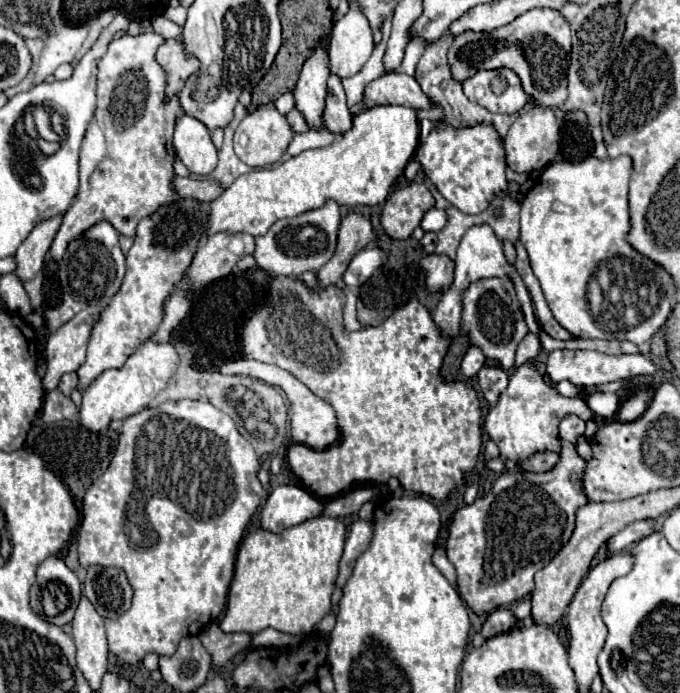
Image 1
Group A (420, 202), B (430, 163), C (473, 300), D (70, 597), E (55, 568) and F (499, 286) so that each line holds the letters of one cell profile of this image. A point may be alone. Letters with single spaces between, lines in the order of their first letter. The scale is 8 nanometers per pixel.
A
B
C F
D E

